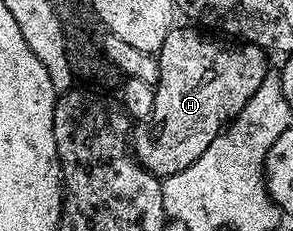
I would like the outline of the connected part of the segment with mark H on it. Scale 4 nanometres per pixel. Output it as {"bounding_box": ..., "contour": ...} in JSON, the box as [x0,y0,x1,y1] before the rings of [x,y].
{"bounding_box":[130,26,270,178],"contour":[[[174,26],[170,34],[166,34],[166,42],[162,42],[159,51],[162,57],[162,71],[158,81],[158,111],[151,118],[137,123],[130,132],[132,155],[147,172],[157,178],[178,174],[202,157],[203,152],[214,142],[216,136],[221,134],[225,125],[233,121],[250,102],[250,98],[270,71],[269,53],[258,45],[229,42],[227,39],[217,38],[215,35],[192,28]]]}

